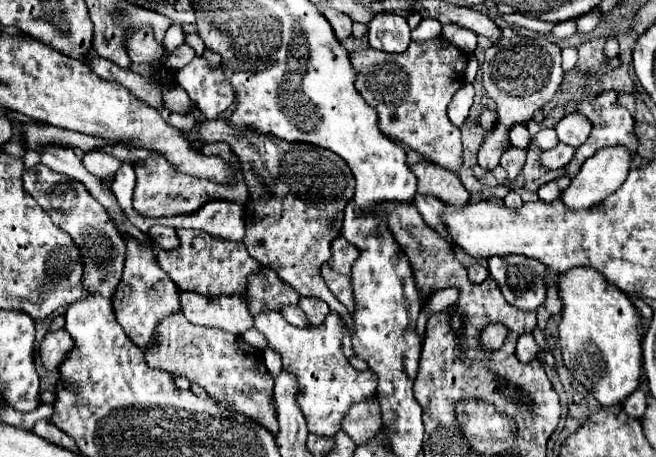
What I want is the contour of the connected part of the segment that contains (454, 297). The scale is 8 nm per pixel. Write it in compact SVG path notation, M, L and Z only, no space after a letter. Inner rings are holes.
M455 288L440 290L431 297L428 304L422 308L417 319L416 333L418 333L420 339L423 339L428 317L454 304L458 300L458 297L459 292Z

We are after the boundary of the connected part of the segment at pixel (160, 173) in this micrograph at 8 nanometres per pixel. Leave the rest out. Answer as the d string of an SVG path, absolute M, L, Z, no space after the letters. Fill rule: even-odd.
M154 159L150 161L140 161L134 165L136 169L136 189L134 189L134 209L144 215L144 217L172 217L172 215L184 215L184 213L194 213L208 201L216 199L226 199L226 201L240 201L248 197L248 189L244 185L244 177L236 175L232 185L220 187L216 181L204 181L196 177L188 177L182 173L176 173L172 165L164 159Z

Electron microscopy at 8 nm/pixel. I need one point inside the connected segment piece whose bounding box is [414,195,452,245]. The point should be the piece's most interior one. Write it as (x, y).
(430, 208)

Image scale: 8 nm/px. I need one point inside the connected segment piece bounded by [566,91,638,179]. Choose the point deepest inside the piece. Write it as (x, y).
(611, 123)

